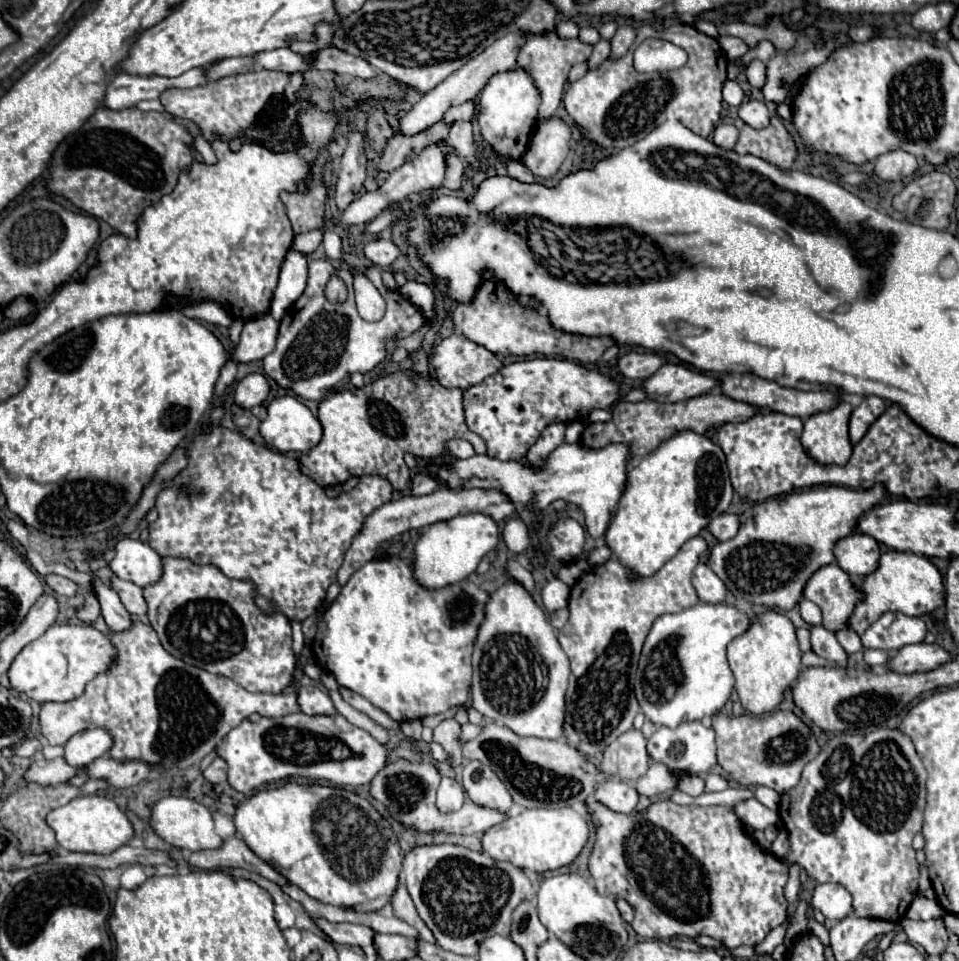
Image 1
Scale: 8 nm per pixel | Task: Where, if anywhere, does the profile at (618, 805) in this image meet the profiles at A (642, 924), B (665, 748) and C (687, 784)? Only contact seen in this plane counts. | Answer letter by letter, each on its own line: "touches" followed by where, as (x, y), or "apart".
A: touches (611, 809)
B: apart
C: apart

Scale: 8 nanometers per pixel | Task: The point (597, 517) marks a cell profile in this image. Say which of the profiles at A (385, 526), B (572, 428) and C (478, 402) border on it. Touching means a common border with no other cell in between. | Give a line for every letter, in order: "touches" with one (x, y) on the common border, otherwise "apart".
A: touches (485, 488)
B: touches (571, 442)
C: touches (502, 460)

